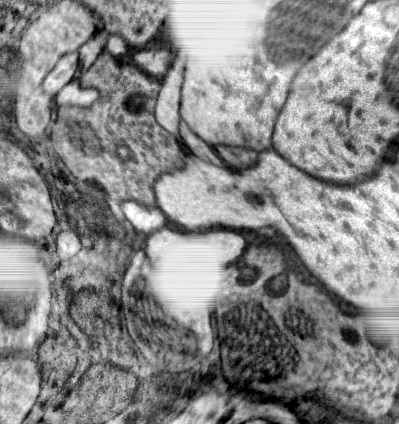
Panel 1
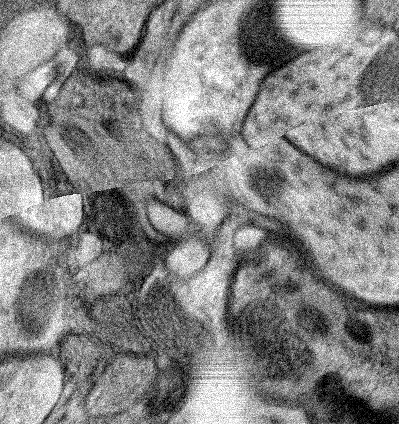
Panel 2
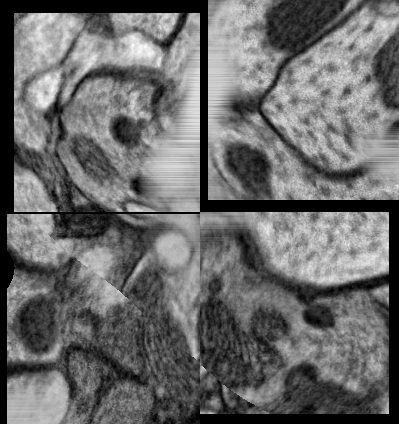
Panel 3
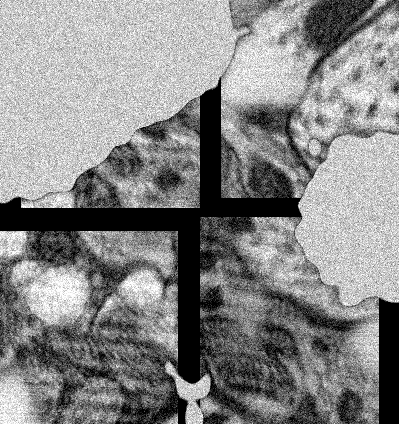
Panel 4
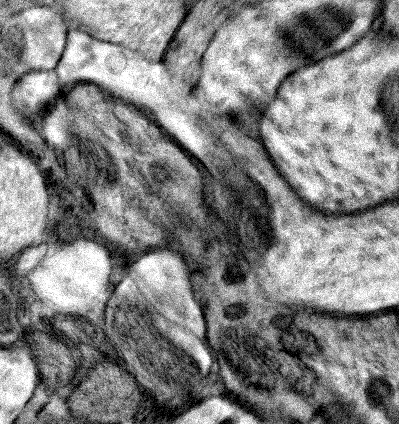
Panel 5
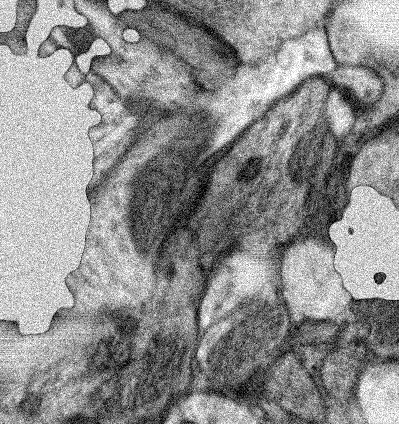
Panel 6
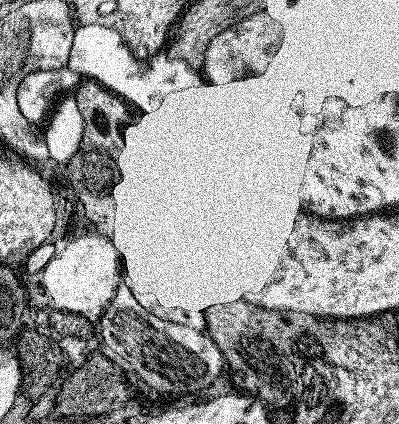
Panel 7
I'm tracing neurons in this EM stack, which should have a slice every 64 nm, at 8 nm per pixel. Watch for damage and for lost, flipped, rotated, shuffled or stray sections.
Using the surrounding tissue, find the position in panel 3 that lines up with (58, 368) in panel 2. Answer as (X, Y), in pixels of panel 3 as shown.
(66, 381)

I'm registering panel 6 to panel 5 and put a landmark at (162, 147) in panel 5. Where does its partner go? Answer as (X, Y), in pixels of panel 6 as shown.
(251, 142)

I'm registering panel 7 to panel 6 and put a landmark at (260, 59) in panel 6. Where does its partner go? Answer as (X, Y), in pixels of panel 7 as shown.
(142, 44)

